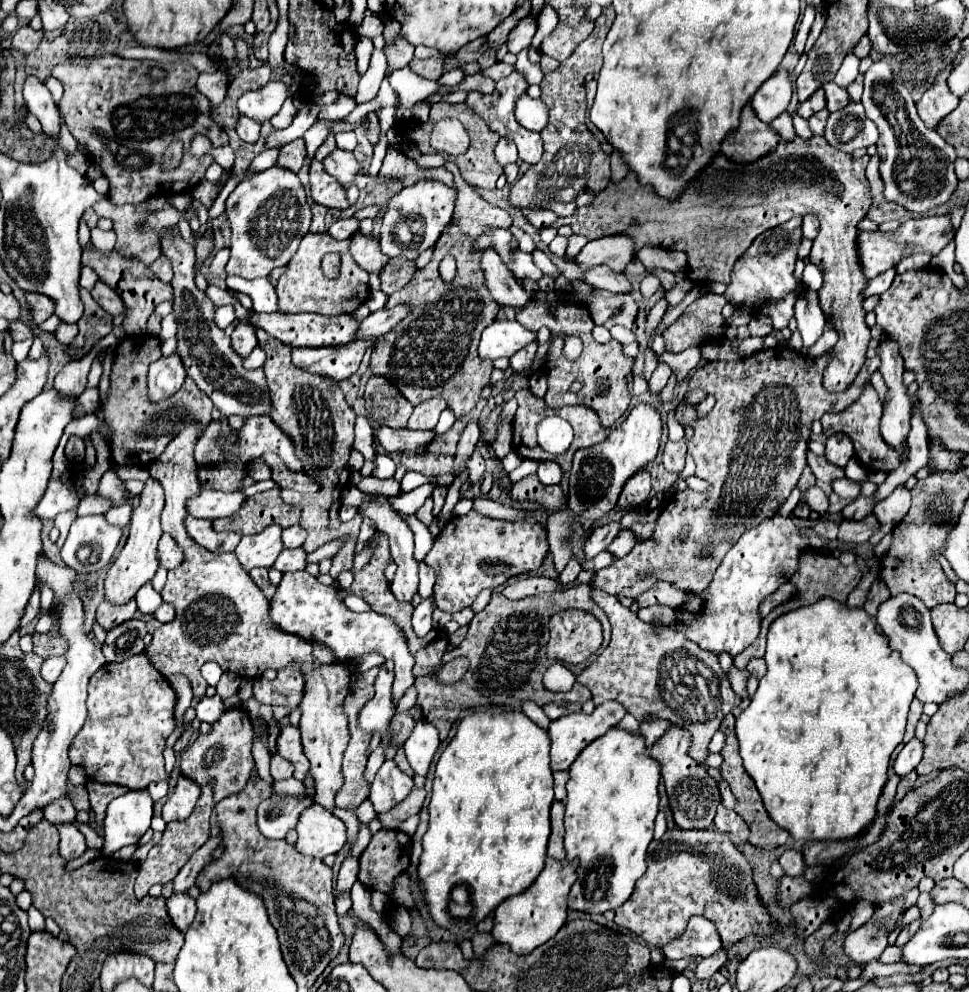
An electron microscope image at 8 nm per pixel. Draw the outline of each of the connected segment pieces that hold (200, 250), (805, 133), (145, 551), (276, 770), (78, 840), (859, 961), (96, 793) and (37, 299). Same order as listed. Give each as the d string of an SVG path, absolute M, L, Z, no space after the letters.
M197 236L197 248L195 248L195 252L197 252L197 266L201 266L203 260L213 252L213 242Z
M791 114L791 118L793 118L793 128L795 128L795 132L799 136L803 136L803 138L811 138L813 136L811 130L809 130L809 126L807 126L807 122L799 114Z
M149 478L145 482L143 492L139 494L139 506L133 508L129 538L127 538L123 550L119 552L119 556L115 558L113 566L107 570L107 576L105 576L105 598L107 600L111 600L115 604L129 602L137 594L137 590L155 576L155 572L159 568L157 542L163 534L161 510L163 510L163 486L159 486L159 480Z
M273 754L271 756L271 776L275 780L285 780L285 778L291 778L293 776L293 766L281 758L279 754Z
M73 824L57 826L57 830L59 830L59 836L61 836L59 852L61 852L61 856L63 856L65 860L79 858L79 856L87 850L87 844L85 844L83 834L81 834Z
M871 918L867 924L845 936L845 954L861 970L865 970L865 966L877 958L873 954L881 954L889 946L889 934L891 932L885 928L885 920Z
M89 780L86 784L86 789L89 793L89 801L91 810L95 814L95 822L101 824L103 818L105 818L105 808L107 808L109 802L115 797L123 795L123 792L127 788L123 786L115 786L115 784L101 784Z
M27 292L27 302L29 302L29 308L33 310L33 318L37 324L45 322L55 312L55 302L51 302L51 298L47 298L45 294Z

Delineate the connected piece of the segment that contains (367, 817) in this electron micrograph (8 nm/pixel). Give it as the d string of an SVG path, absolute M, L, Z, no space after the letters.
M365 800L357 810L357 818L363 822L363 824L369 824L371 820L375 820L377 818L377 814L375 814L375 808L371 806L371 802L369 800Z

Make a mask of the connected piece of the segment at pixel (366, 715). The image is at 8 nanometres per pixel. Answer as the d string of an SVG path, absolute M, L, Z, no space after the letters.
M381 666L379 676L375 680L375 696L363 706L363 710L359 712L359 728L365 730L367 734L383 734L389 726L389 720L393 718L393 672L385 670L385 666Z

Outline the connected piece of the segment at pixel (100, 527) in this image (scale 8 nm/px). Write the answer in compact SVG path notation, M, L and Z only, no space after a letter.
M81 516L71 524L69 536L61 548L61 558L79 574L105 568L119 544L121 530L99 516Z

